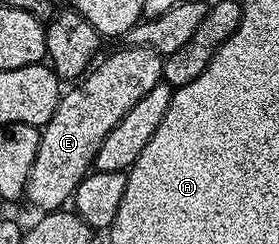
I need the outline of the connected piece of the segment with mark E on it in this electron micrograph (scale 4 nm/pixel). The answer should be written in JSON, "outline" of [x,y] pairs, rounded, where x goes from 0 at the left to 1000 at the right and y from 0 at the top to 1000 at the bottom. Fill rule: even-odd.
{"outline":[[[452,184],[441,209],[409,209],[380,246],[373,242],[305,320],[269,336],[254,352],[265,357],[254,373],[247,361],[226,385],[222,406],[201,430],[201,463],[186,463],[186,496],[172,496],[161,520],[147,525],[129,611],[129,660],[115,660],[115,709],[93,746],[86,803],[90,828],[100,824],[115,844],[140,848],[133,857],[140,869],[204,865],[233,852],[262,820],[265,779],[333,689],[337,648],[373,561],[387,561],[387,545],[401,545],[401,529],[416,529],[416,512],[430,512],[444,463],[459,463],[459,447],[473,447],[473,430],[487,430],[487,414],[502,414],[502,398],[516,398],[516,381],[545,381],[559,344],[581,336],[584,230],[538,193]]]}

